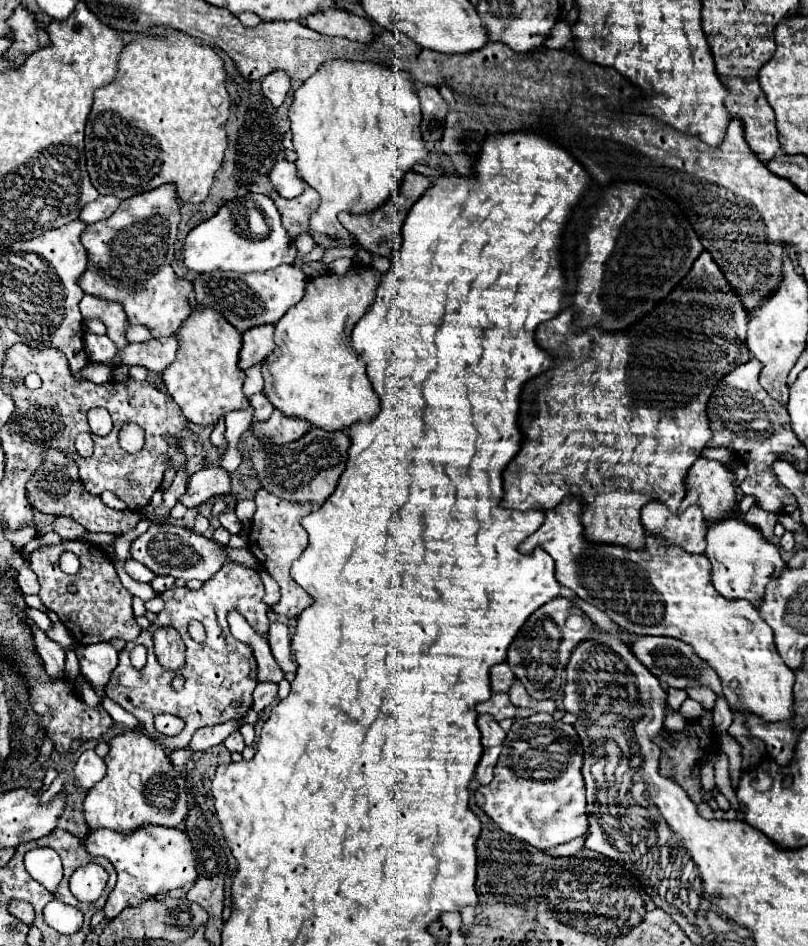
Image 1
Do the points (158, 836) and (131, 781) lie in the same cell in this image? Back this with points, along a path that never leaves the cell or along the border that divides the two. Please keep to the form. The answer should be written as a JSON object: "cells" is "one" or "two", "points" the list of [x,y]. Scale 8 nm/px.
{"cells":"two","points":[[89,829],[105,828],[118,832],[131,832],[134,828],[142,826],[142,824],[157,824],[165,827],[181,827]]}

